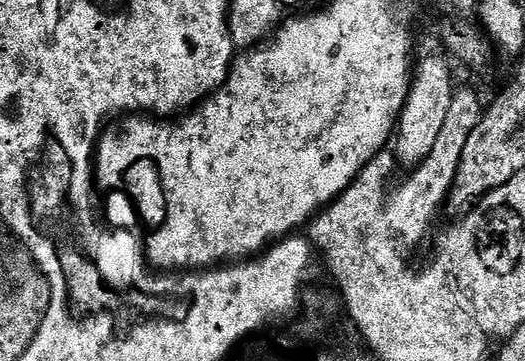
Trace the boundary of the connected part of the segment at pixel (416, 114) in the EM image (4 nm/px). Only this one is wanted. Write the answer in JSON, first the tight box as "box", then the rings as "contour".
{"box":[393,58,457,163],"contour":[[[427,58],[414,67],[409,96],[399,113],[397,133],[393,138],[393,153],[400,163],[422,162],[433,150],[433,144],[437,144],[441,128],[445,128],[445,116],[449,116],[449,104],[453,104],[457,83],[451,79],[452,63],[443,58]]]}

